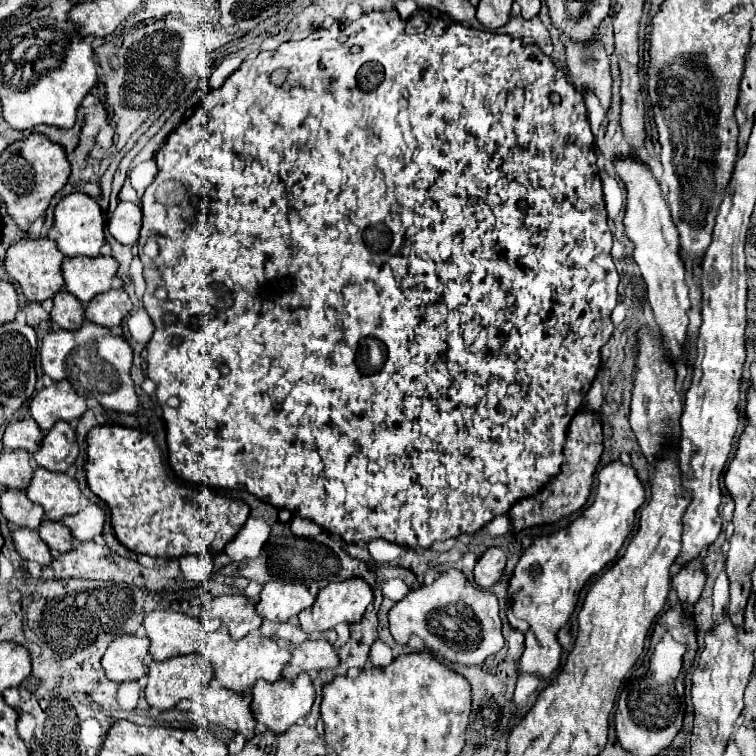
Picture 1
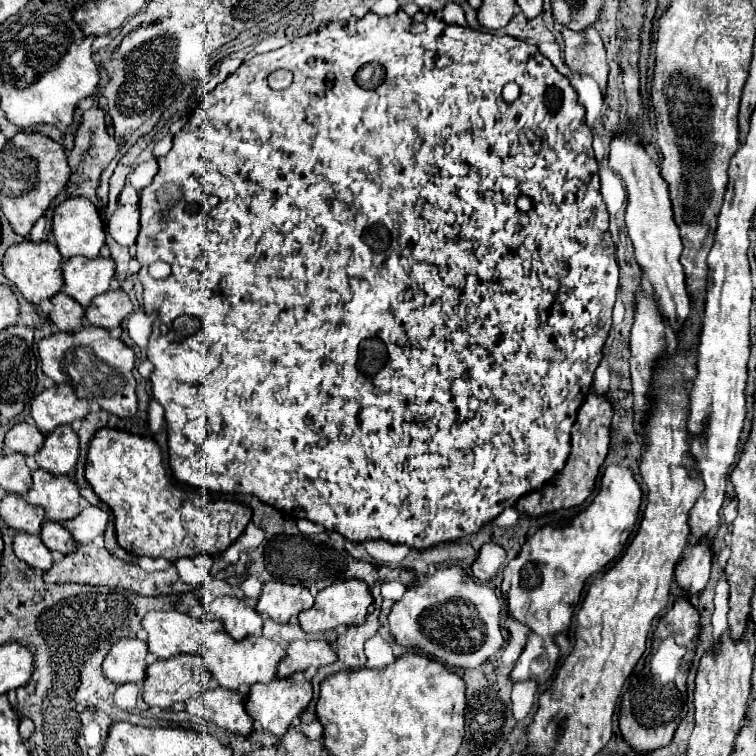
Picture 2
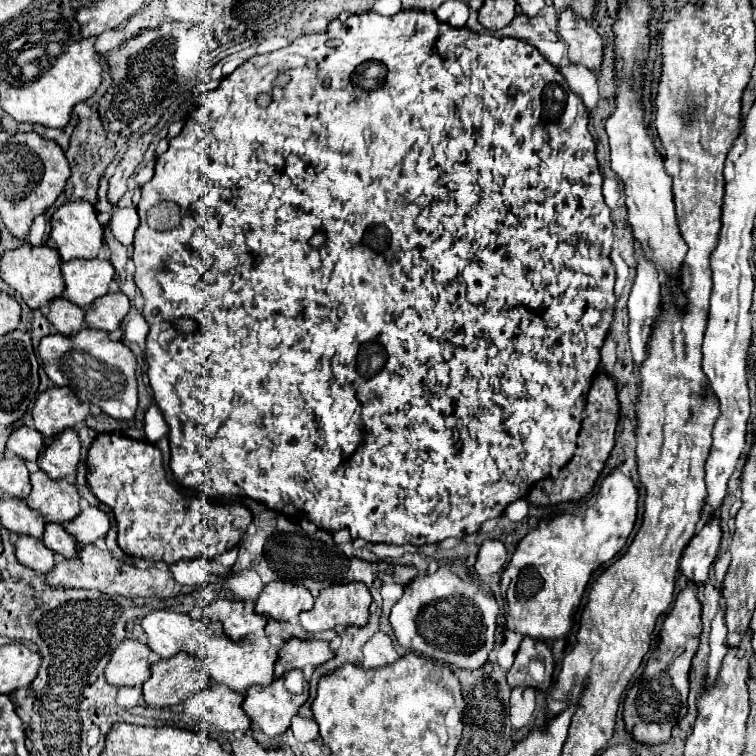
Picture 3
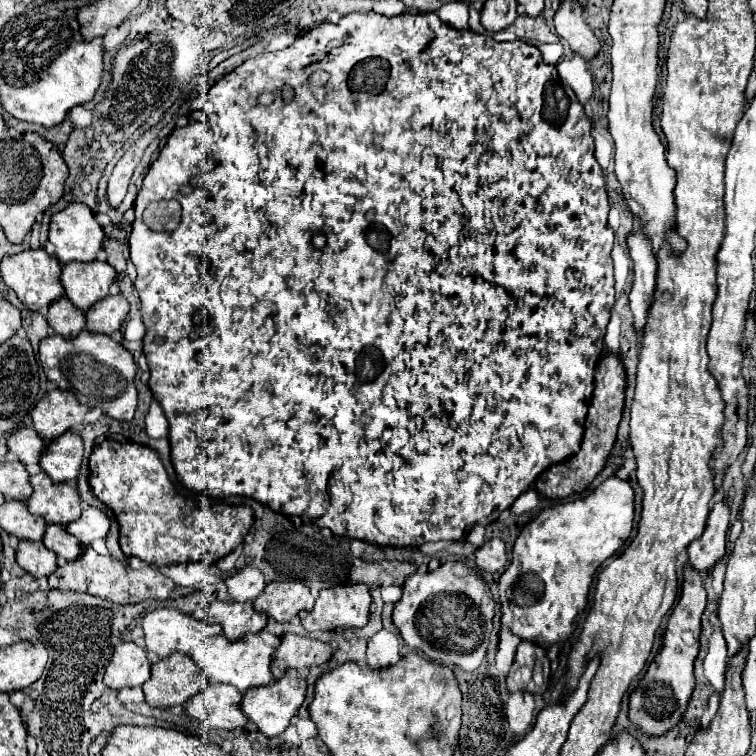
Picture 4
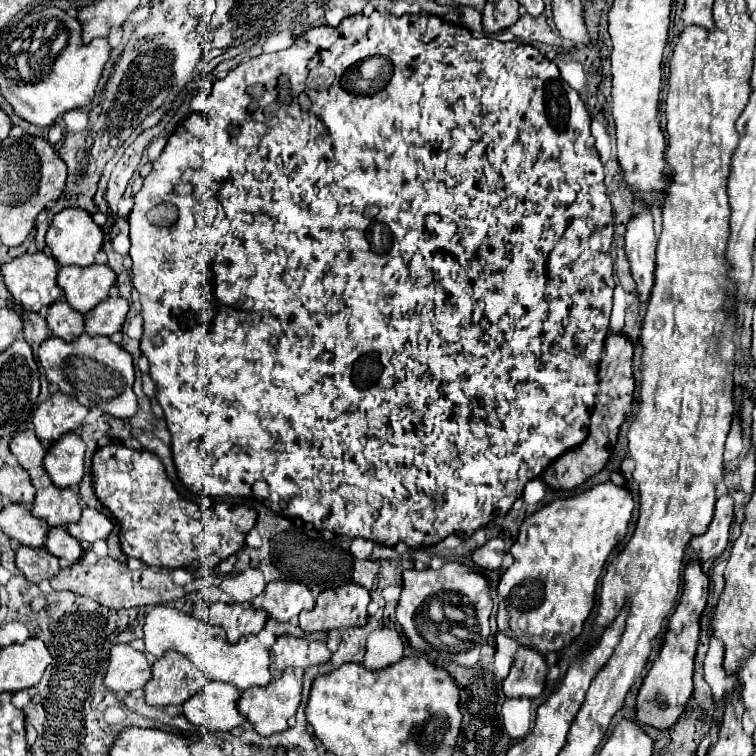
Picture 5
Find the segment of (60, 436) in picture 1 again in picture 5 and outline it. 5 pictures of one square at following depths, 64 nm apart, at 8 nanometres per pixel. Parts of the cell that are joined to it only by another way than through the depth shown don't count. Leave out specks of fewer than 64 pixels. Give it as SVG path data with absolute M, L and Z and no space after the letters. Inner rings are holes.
M68 432L46 452L44 468L58 488L78 488L84 476L84 442Z

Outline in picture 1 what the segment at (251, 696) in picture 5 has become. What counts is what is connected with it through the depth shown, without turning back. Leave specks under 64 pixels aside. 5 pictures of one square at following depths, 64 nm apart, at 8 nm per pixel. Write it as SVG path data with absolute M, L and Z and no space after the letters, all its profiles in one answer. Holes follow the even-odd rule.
M300 674L296 680L276 680L276 682L256 682L252 688L252 704L250 710L258 724L264 724L268 730L276 734L284 734L292 724L296 724L300 718L304 718L310 712L310 706L314 702L314 686L308 674Z

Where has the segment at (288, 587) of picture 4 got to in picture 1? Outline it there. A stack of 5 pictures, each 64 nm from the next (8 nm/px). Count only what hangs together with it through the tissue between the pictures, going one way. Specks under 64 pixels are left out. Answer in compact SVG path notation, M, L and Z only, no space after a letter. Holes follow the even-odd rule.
M271 580L264 584L256 612L270 622L286 622L290 616L310 608L314 596L304 584L286 583L283 580Z

